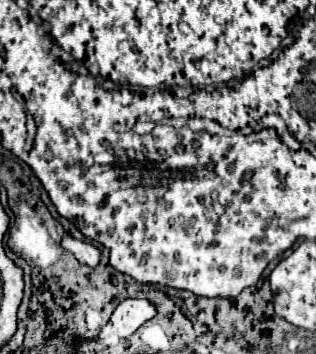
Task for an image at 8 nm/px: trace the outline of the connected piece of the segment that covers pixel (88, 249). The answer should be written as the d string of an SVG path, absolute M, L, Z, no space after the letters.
M64 235L64 237L62 237L62 247L64 247L66 251L70 251L70 253L72 253L80 263L84 263L84 265L96 267L96 265L100 263L102 253L100 253L100 249L98 249L96 245L92 245L92 243L86 243L86 241L74 239L74 237L70 237L70 235Z

